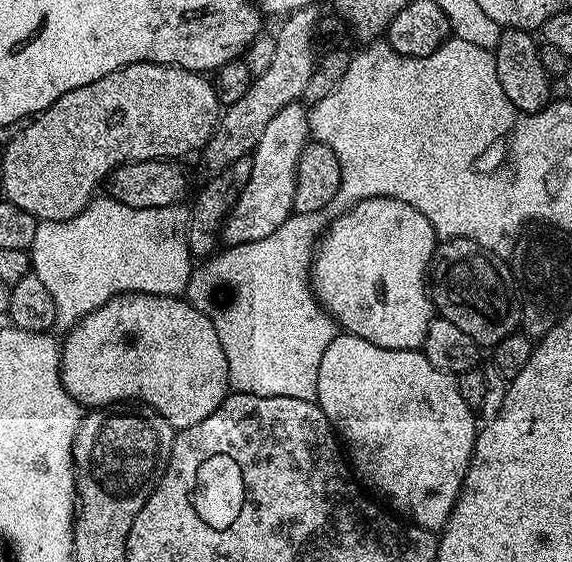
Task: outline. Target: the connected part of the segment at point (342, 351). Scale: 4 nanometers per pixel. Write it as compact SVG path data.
M340 332L325 347L321 367L317 367L315 401L341 438L354 472L379 489L400 518L428 531L442 530L451 518L475 450L477 417L465 399L461 399L455 382L452 374L433 367L421 351L382 349L345 332Z

